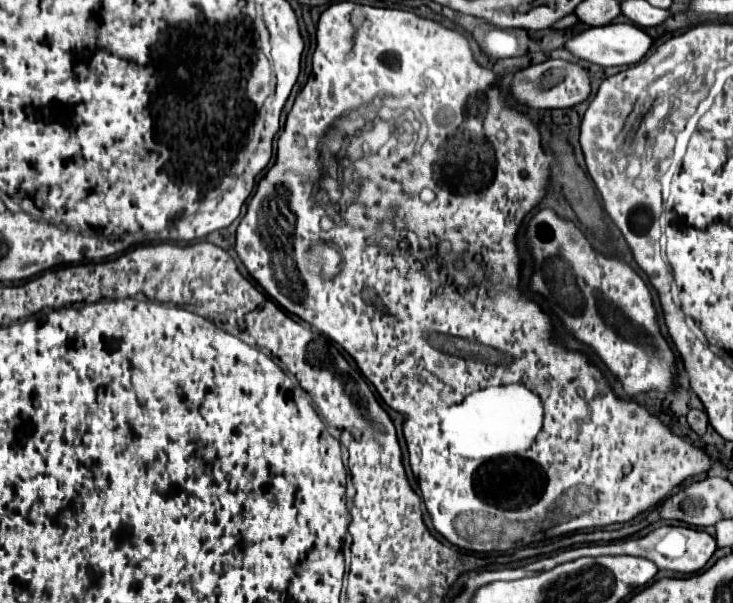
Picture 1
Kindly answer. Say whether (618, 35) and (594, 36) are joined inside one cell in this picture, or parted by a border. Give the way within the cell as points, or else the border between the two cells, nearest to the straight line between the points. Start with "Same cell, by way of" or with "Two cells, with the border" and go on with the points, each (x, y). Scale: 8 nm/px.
Same cell, by way of (606, 37)

